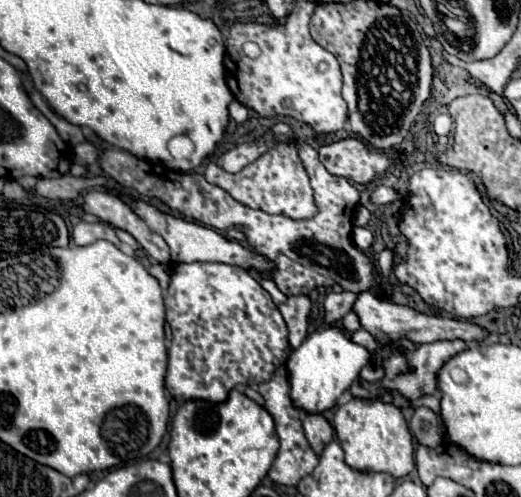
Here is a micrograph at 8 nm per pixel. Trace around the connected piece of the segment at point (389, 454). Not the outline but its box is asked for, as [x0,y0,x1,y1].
[334,397,414,479]

